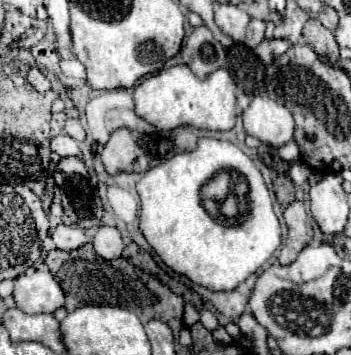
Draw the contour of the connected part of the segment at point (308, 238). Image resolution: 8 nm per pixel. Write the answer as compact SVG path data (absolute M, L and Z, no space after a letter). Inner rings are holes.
M302 202L288 204L284 210L284 220L288 226L288 236L278 260L280 264L290 264L296 260L300 250L312 242L312 220Z

